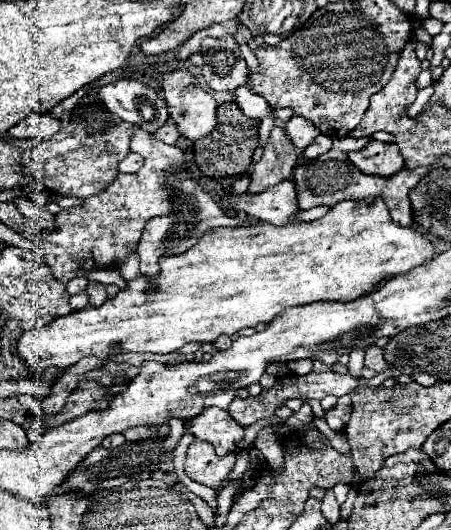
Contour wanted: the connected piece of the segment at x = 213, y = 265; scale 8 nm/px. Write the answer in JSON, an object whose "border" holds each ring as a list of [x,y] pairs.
{"border":[[[381,198],[373,204],[359,202],[357,206],[355,202],[339,202],[323,218],[313,222],[213,228],[205,232],[185,254],[161,258],[161,270],[153,284],[147,276],[137,274],[137,278],[129,280],[115,298],[107,298],[101,306],[87,304],[81,310],[73,310],[73,314],[23,332],[17,344],[17,354],[25,360],[29,376],[33,380],[41,380],[47,368],[63,372],[85,356],[107,358],[115,354],[115,348],[117,352],[175,352],[189,342],[215,342],[221,334],[233,336],[243,326],[257,326],[259,322],[267,324],[275,318],[275,314],[279,314],[279,310],[289,306],[319,300],[355,300],[365,292],[373,292],[381,280],[411,272],[415,266],[421,266],[433,256],[435,244],[431,244],[415,228],[397,226]]]}

